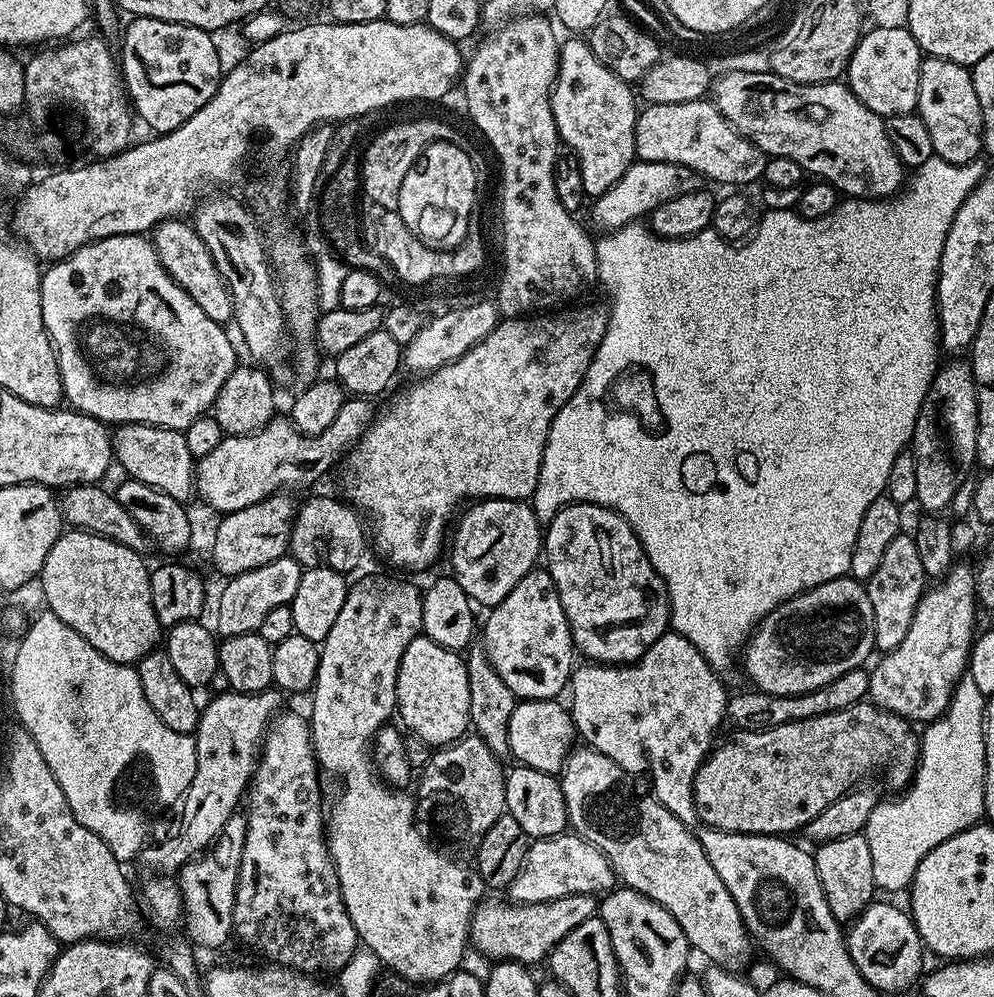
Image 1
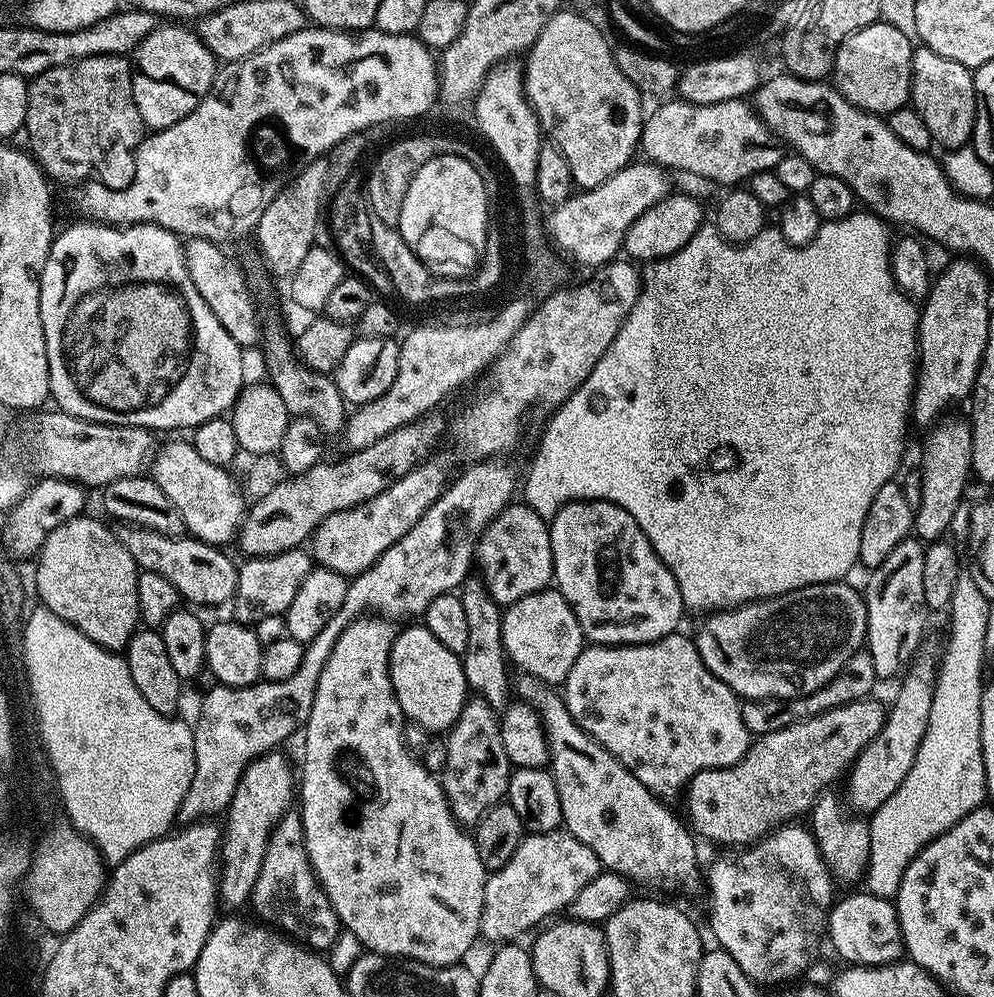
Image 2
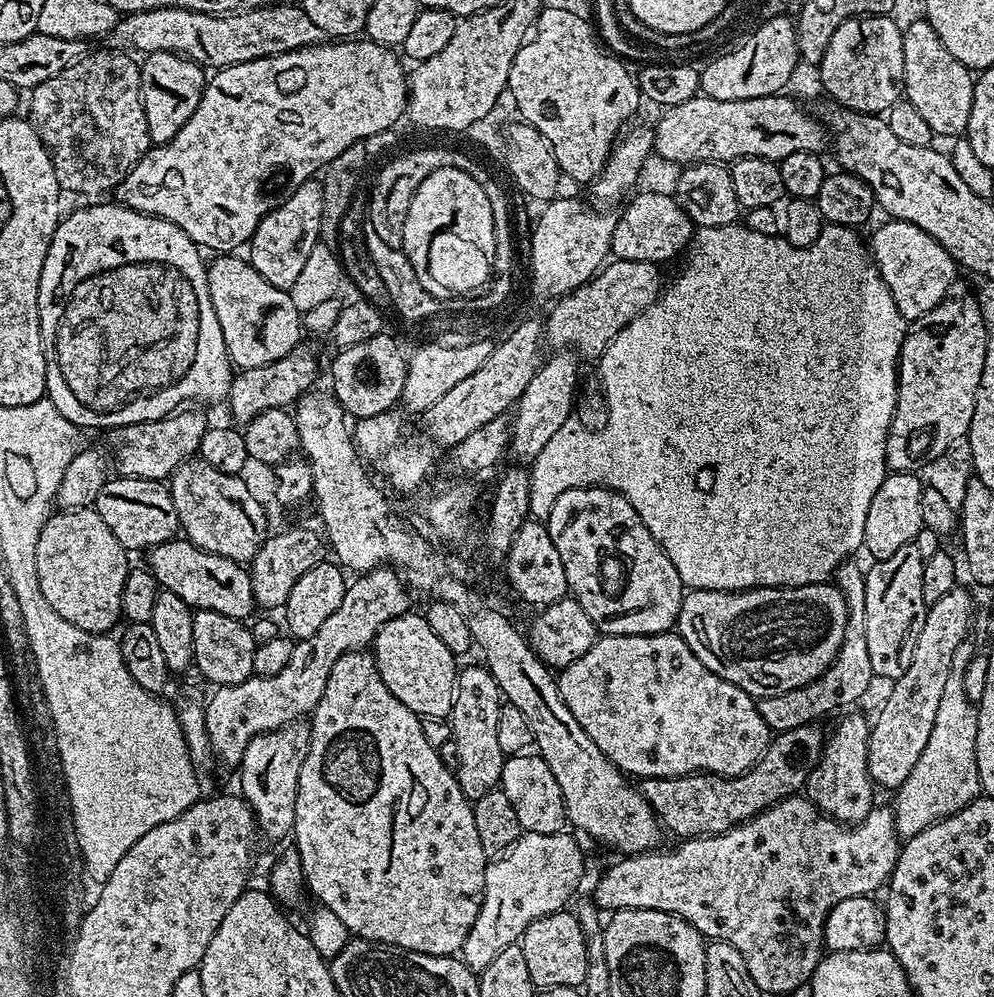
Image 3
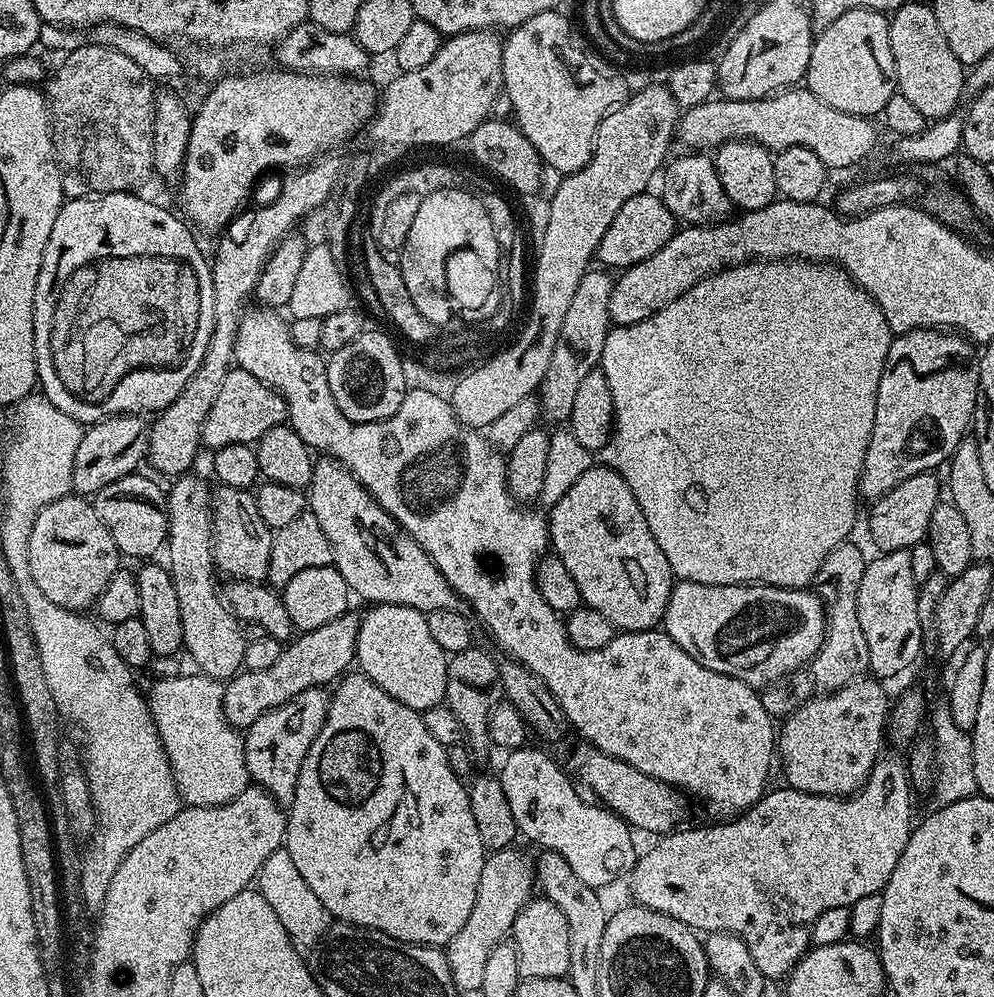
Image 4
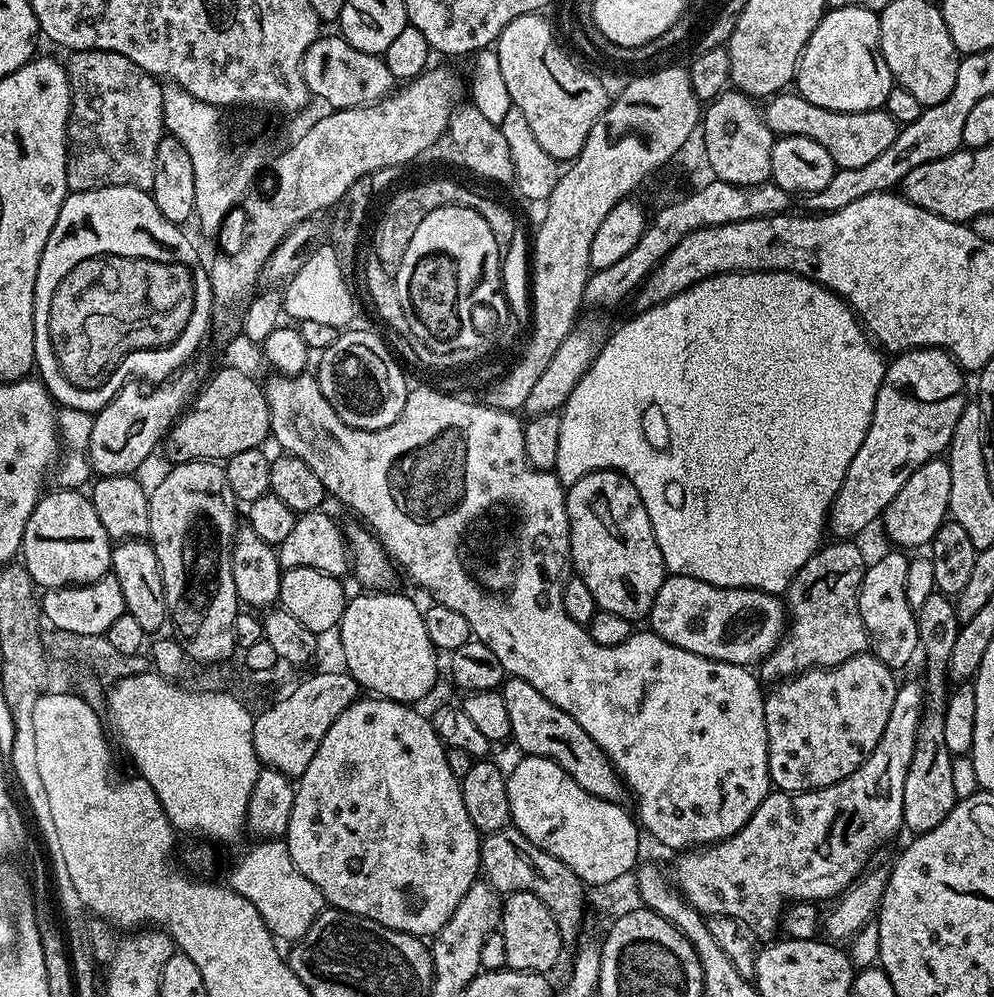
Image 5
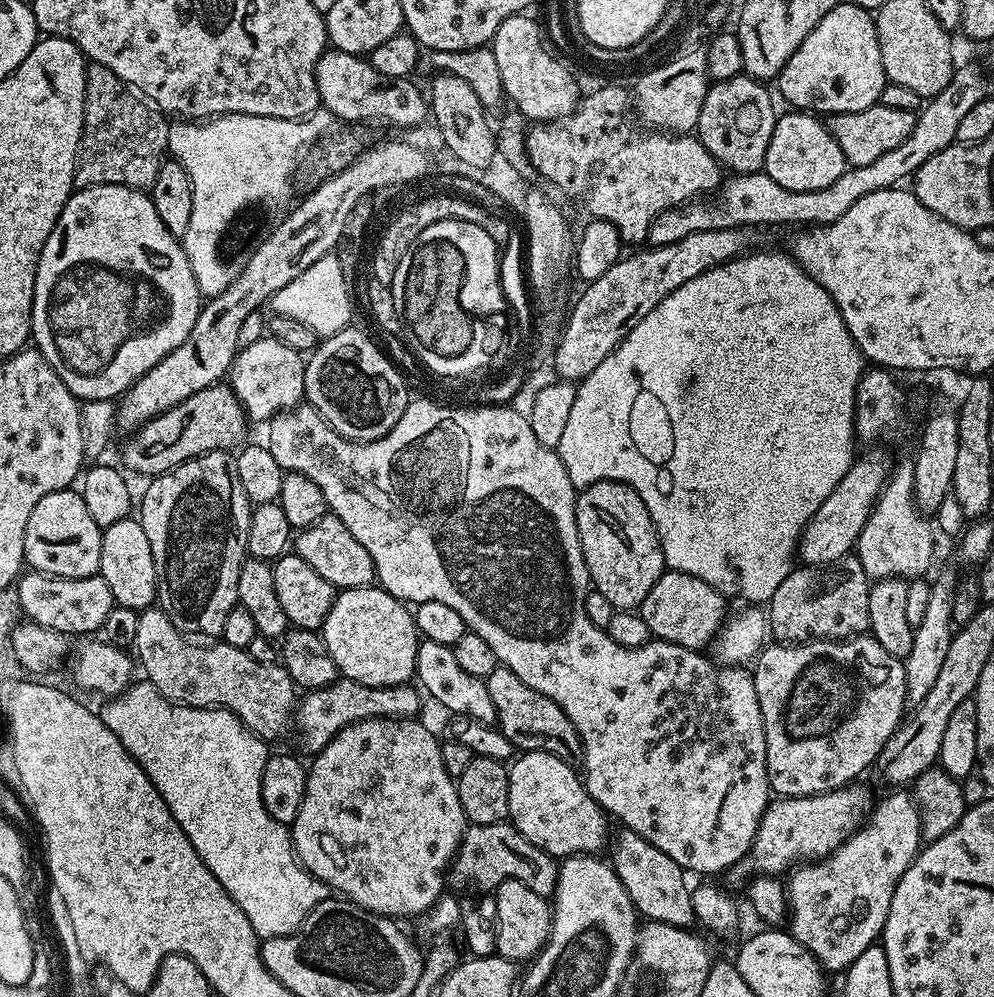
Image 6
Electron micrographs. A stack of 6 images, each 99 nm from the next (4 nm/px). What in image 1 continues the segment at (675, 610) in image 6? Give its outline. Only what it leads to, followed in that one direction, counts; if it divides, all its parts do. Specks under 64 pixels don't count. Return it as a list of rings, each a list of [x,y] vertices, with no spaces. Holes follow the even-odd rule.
[[[847,575],[822,582],[779,604],[752,629],[742,664],[744,660],[744,672],[752,679],[753,689],[797,696],[834,682],[846,670],[861,667],[875,648],[874,606],[870,606],[867,587]]]

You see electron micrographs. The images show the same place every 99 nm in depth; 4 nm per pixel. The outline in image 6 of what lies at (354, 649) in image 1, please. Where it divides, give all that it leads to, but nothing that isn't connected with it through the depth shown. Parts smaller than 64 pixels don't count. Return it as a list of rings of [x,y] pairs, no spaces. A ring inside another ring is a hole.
[[[419,719],[410,720],[363,720],[346,726],[326,747],[315,753],[313,764],[308,768],[308,781],[302,798],[302,806],[298,806],[298,814],[290,822],[292,846],[296,849],[296,858],[304,869],[314,878],[327,884],[333,893],[343,899],[351,900],[363,911],[374,912],[377,916],[401,918],[400,916],[423,917],[436,904],[439,896],[445,895],[443,868],[453,863],[460,849],[460,842],[466,829],[462,802],[458,798],[458,790],[453,776],[446,774],[446,766],[442,766],[441,741]]]

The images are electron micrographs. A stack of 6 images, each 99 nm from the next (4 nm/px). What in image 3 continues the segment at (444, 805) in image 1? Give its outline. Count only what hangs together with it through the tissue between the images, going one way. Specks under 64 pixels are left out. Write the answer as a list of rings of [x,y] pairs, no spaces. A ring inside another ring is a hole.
[[[476,664],[459,669],[456,697],[452,699],[450,713],[452,735],[458,742],[458,766],[454,769],[456,780],[470,802],[482,798],[482,794],[497,791],[506,759],[502,746],[498,746],[498,718],[502,703],[500,688],[488,669]]]

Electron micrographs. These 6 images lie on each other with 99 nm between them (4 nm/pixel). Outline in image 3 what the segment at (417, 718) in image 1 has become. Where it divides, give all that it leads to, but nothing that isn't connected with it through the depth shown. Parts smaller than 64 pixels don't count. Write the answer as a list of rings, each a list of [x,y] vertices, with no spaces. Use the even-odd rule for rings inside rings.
[[[409,610],[378,630],[374,641],[376,669],[386,682],[386,690],[415,716],[443,720],[451,713],[452,699],[456,697],[458,660],[442,646],[424,615],[415,616],[414,612]]]

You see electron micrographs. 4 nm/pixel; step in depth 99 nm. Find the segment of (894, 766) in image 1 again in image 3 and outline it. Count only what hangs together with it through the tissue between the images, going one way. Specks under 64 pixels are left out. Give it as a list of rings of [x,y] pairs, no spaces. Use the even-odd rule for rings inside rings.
[[[816,724],[798,726],[798,730],[786,730],[779,733],[769,743],[764,757],[749,772],[741,776],[714,776],[711,774],[693,774],[691,776],[662,776],[659,778],[644,778],[638,787],[646,802],[655,810],[665,833],[673,832],[676,838],[691,838],[694,836],[713,836],[722,834],[747,820],[754,819],[759,812],[764,812],[787,796],[795,796],[807,785],[808,776],[820,760],[820,752],[824,748],[825,733],[819,732]]]

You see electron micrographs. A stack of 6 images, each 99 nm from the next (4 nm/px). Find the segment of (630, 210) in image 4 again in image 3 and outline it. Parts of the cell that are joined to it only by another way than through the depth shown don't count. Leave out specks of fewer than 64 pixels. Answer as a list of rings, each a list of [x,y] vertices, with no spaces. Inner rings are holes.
[[[637,191],[623,208],[624,213],[621,211],[617,215],[614,226],[611,255],[615,259],[663,265],[664,260],[674,259],[680,251],[681,255],[689,247],[694,225],[675,195]]]

